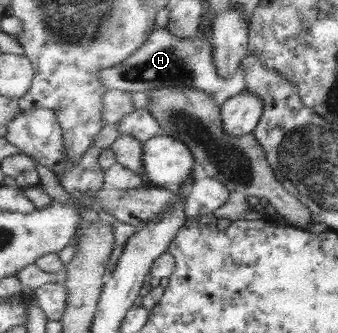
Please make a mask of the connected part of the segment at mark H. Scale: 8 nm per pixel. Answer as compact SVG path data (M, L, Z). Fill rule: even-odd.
M163 26L156 28L148 41L139 47L130 57L112 67L104 68L99 75L108 89L119 89L120 91L142 91L149 92L158 88L198 88L210 95L228 92L228 97L233 98L241 94L246 87L245 69L241 69L237 75L230 79L224 79L218 75L213 54L213 43L208 33L200 33L199 37L182 39L174 35L170 28Z

